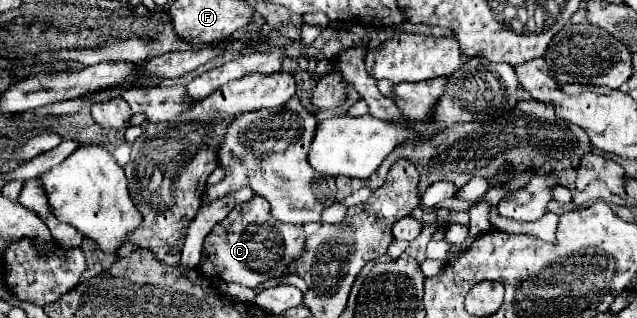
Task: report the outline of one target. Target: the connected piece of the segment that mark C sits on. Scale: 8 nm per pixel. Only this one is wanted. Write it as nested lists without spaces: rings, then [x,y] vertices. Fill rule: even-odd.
[[[254,195],[248,203],[234,207],[232,213],[224,221],[220,221],[204,239],[204,251],[198,271],[206,277],[222,279],[226,283],[240,283],[254,289],[268,279],[282,277],[288,263],[302,255],[304,241],[306,233],[302,227],[278,223],[278,219],[270,215],[270,205],[266,203],[266,199]]]

